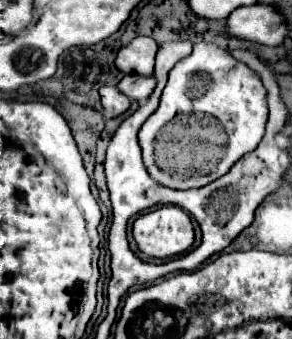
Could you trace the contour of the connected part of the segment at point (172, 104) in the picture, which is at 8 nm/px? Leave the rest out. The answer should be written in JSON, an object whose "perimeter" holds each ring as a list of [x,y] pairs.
{"perimeter":[[[195,44],[193,52],[169,72],[159,108],[139,130],[143,164],[161,186],[203,188],[227,174],[243,154],[257,148],[265,122],[265,88],[257,74],[213,44]]]}

